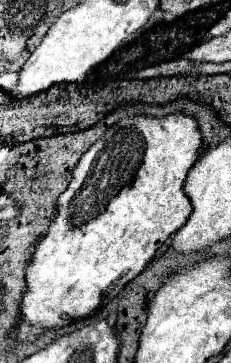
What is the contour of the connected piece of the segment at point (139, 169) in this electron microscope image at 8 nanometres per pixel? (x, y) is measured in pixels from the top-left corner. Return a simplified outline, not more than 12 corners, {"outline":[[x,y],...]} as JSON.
{"outline":[[118,120],[26,270],[18,340],[110,302],[192,204],[202,132]]}

